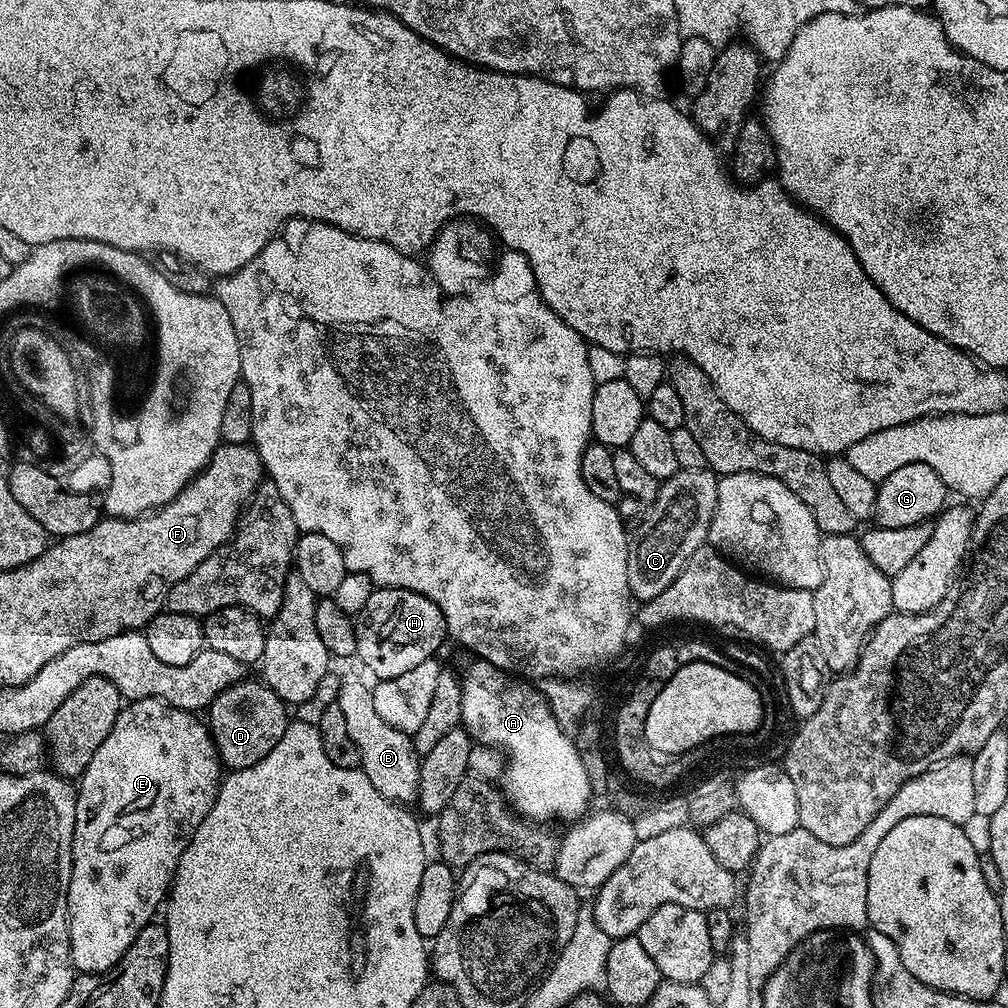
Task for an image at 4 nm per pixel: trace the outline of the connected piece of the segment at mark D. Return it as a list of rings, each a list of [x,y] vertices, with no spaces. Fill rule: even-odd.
[[[256,678],[242,679],[219,692],[206,709],[206,723],[208,731],[212,733],[221,765],[237,772],[262,762],[262,758],[266,758],[266,754],[270,754],[270,750],[278,746],[278,738],[286,734],[286,726],[290,723],[287,711],[289,709],[278,698],[278,694],[274,694],[274,690],[270,690],[267,684]]]

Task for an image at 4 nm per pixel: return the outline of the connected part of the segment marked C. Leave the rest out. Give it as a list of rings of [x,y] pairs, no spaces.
[[[681,470],[661,483],[654,502],[628,541],[628,588],[637,601],[658,598],[678,578],[694,550],[707,541],[716,509],[716,481],[708,470]]]

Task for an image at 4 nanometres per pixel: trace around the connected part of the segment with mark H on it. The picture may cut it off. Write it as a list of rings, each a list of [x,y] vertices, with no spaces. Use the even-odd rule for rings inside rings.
[[[377,587],[355,621],[356,656],[373,672],[376,680],[393,680],[414,670],[414,666],[422,666],[422,662],[433,659],[444,640],[449,639],[442,610],[438,610],[430,598],[405,588]]]

